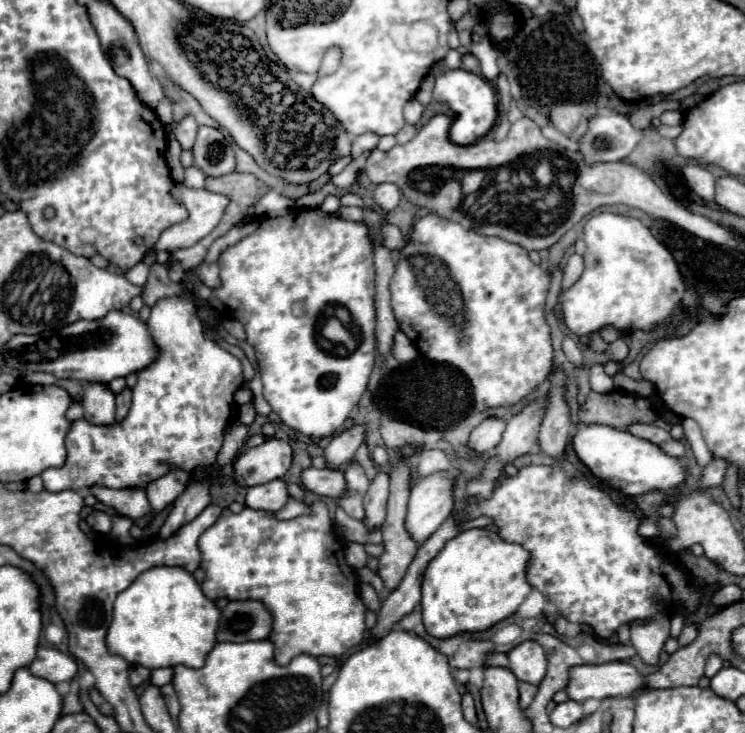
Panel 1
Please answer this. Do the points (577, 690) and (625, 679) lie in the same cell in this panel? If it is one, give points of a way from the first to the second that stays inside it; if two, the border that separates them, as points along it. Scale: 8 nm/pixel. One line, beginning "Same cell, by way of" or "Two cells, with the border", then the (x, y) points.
Same cell, by way of (589, 689), (615, 679)

